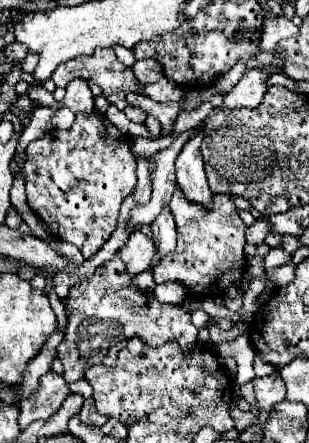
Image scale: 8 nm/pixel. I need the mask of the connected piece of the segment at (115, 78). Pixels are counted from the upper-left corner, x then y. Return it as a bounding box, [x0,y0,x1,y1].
[51,48,139,110]

